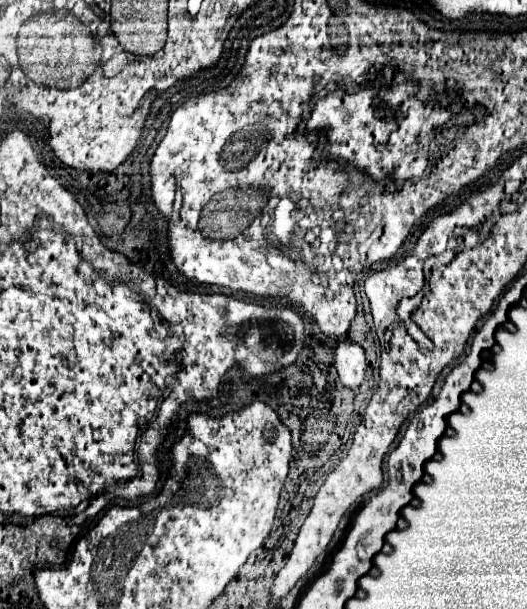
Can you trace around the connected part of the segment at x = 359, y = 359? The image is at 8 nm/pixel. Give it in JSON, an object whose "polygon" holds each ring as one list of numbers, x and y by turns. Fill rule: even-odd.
{"polygon":[[349,341,339,343,335,349,335,367,341,383,357,391,363,385,367,373,367,359,363,347]]}

